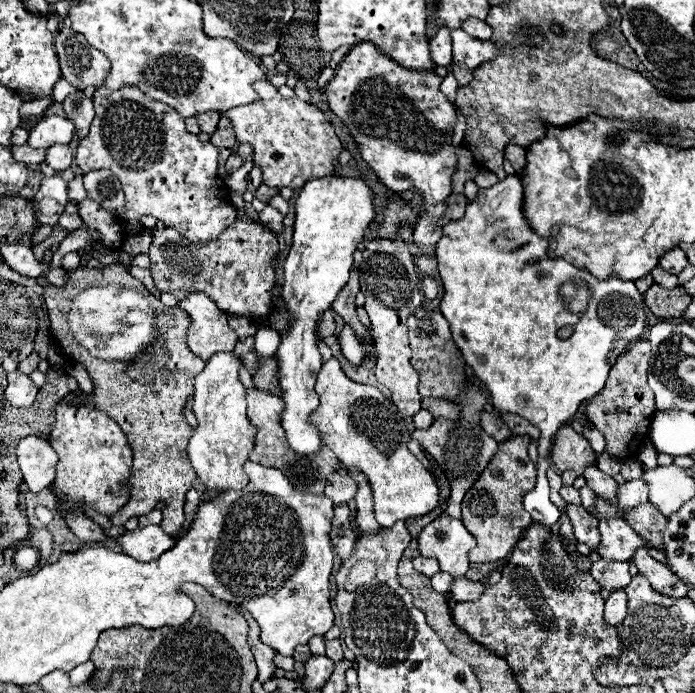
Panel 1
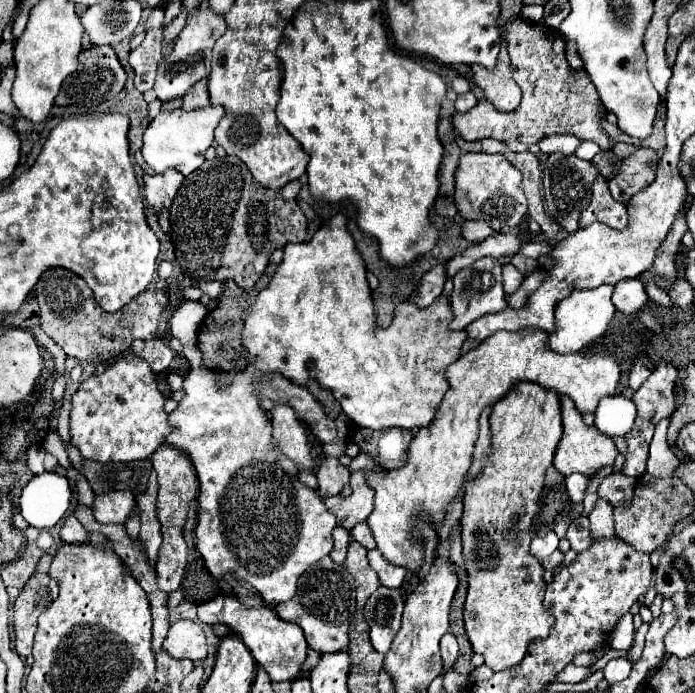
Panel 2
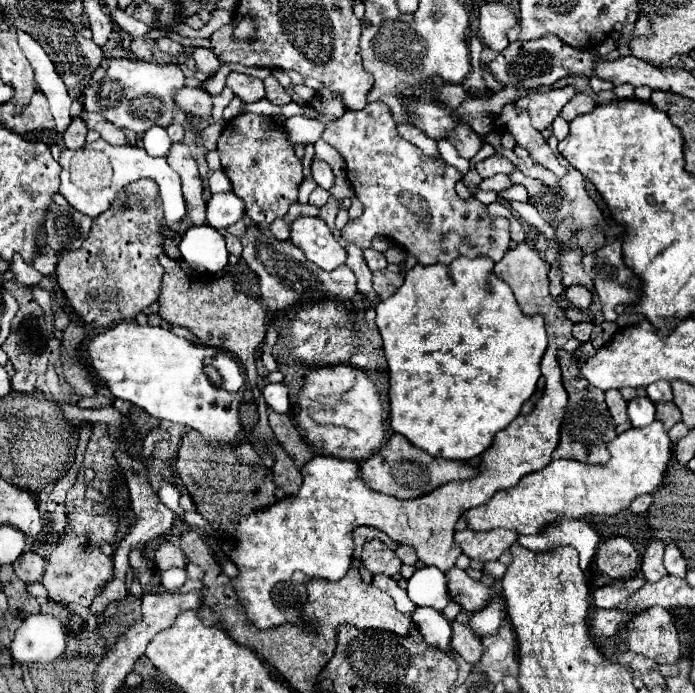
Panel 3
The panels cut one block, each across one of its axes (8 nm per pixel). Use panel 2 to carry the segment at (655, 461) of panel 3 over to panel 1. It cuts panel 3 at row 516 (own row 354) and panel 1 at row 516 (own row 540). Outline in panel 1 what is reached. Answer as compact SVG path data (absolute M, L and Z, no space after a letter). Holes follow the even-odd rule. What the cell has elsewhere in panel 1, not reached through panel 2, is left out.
M330 358L318 372L316 392L320 396L320 406L310 414L310 422L316 424L322 442L338 456L346 470L360 468L360 472L366 474L380 526L388 528L398 520L424 516L438 506L440 496L432 474L406 448L410 432L404 418L376 386L352 382L342 372L340 362Z

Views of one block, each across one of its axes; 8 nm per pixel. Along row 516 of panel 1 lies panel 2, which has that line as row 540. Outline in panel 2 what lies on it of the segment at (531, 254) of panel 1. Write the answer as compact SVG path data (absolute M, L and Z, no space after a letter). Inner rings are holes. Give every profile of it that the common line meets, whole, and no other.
M538 528L532 532L532 544L530 544L530 552L532 556L536 556L540 562L544 562L556 548L558 548L558 536L554 534L554 530L550 528Z

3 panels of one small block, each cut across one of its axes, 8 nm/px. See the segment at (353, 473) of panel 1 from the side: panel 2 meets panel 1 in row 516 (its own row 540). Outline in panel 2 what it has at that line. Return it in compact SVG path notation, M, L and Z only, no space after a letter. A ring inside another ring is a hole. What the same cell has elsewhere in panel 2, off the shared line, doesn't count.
M360 522L360 524L356 524L356 526L352 528L352 538L354 538L356 542L360 542L366 550L376 548L376 542L374 542L372 530L368 528L368 524L366 524L366 522Z

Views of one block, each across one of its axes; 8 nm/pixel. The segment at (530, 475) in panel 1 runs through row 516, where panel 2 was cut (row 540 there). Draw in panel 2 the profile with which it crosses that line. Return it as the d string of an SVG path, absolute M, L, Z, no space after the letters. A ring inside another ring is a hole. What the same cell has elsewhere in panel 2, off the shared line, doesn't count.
M518 382L512 392L492 406L492 452L480 478L466 484L462 514L462 546L468 570L468 596L464 604L464 626L476 654L482 654L486 666L494 672L516 666L532 640L548 636L554 616L544 608L542 598L546 582L542 580L542 564L530 554L532 524L538 514L538 502L544 492L544 476L552 466L554 450L562 436L560 394L546 390L534 382Z

